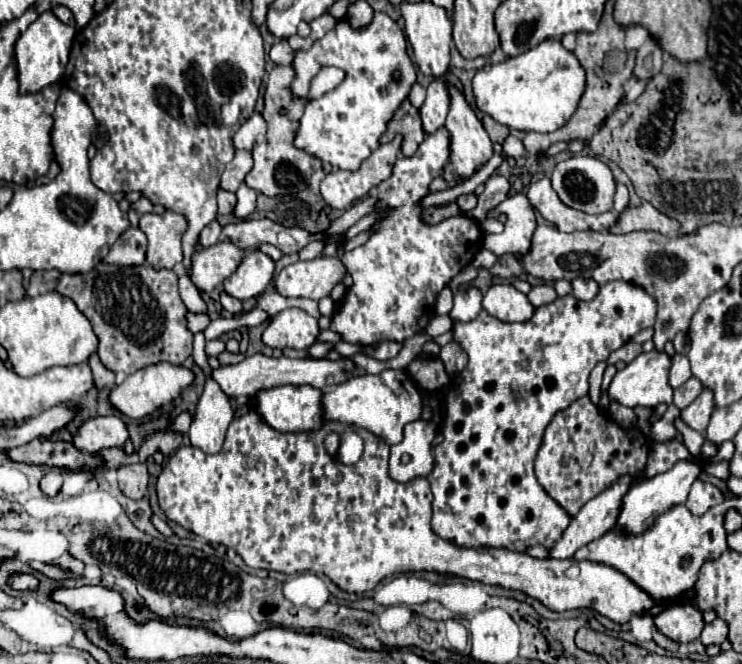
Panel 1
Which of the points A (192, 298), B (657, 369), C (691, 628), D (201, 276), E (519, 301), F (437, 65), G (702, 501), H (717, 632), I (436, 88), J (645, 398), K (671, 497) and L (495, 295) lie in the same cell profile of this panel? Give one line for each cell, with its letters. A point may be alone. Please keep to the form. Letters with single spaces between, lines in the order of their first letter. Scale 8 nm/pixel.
A
B J
C
D
E L
F
G
H
I
K

